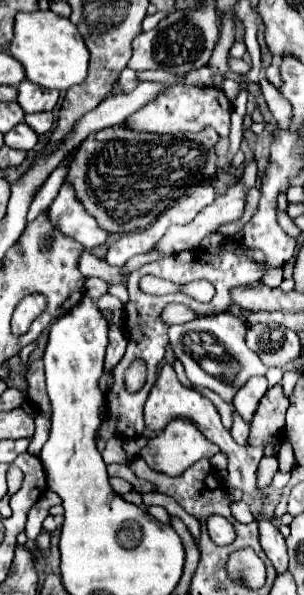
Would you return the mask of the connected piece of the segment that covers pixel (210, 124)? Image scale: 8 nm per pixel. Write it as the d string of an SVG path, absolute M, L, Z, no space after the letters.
M169 86L151 104L139 108L125 120L127 128L133 132L151 132L151 134L183 134L183 132L201 132L203 128L213 128L219 134L215 144L215 154L227 158L229 152L229 132L231 132L231 102L221 88L185 88Z

